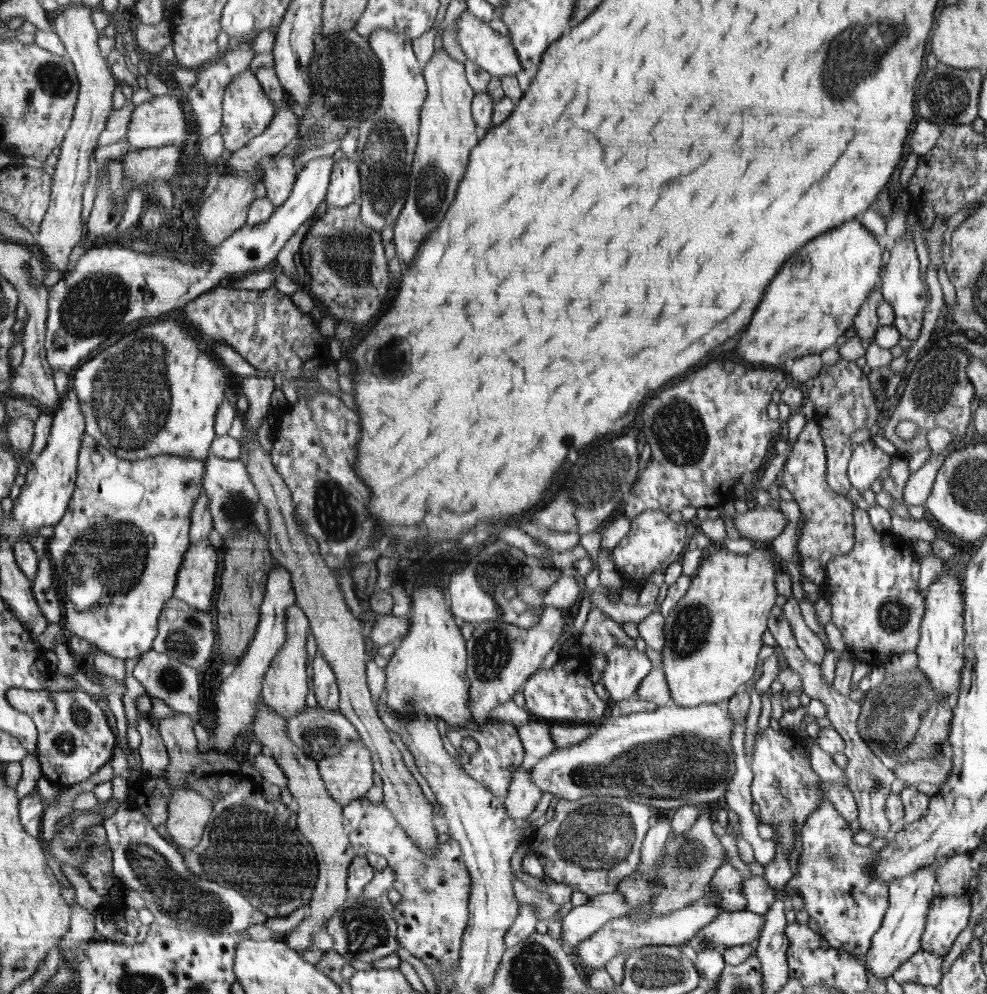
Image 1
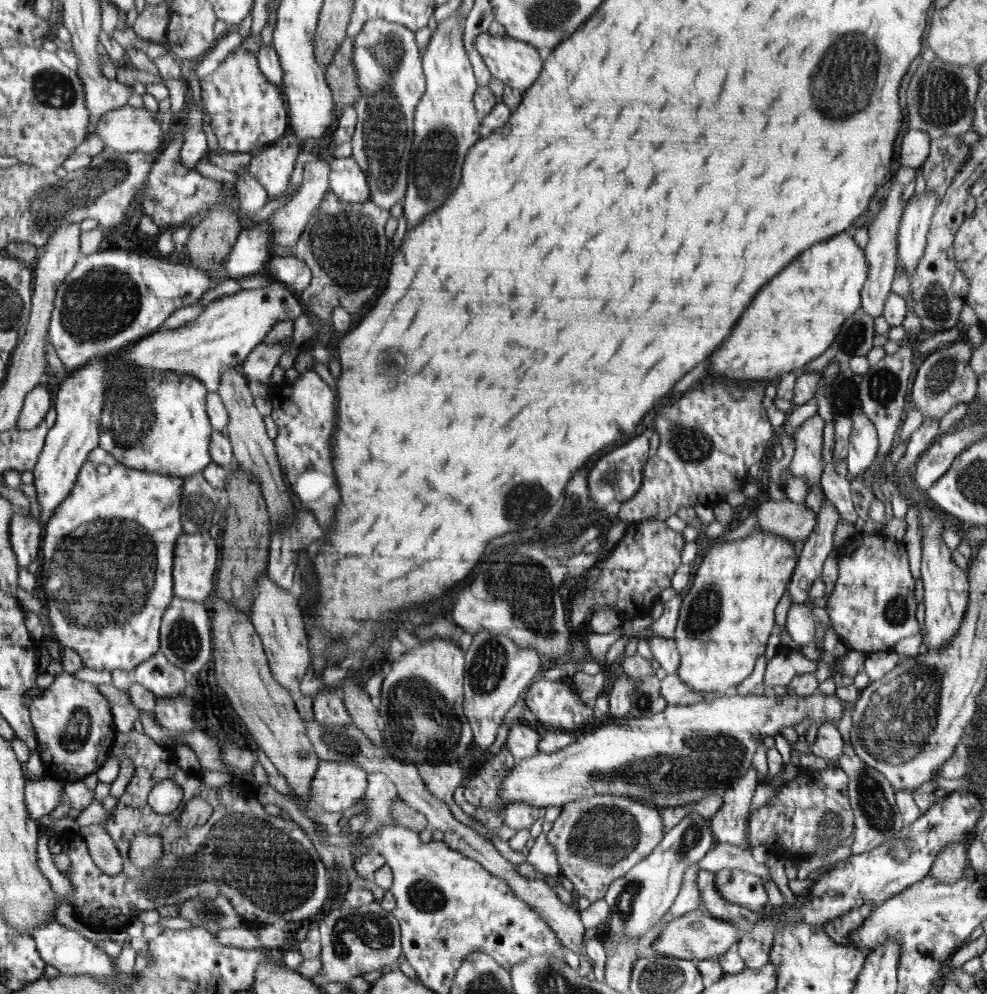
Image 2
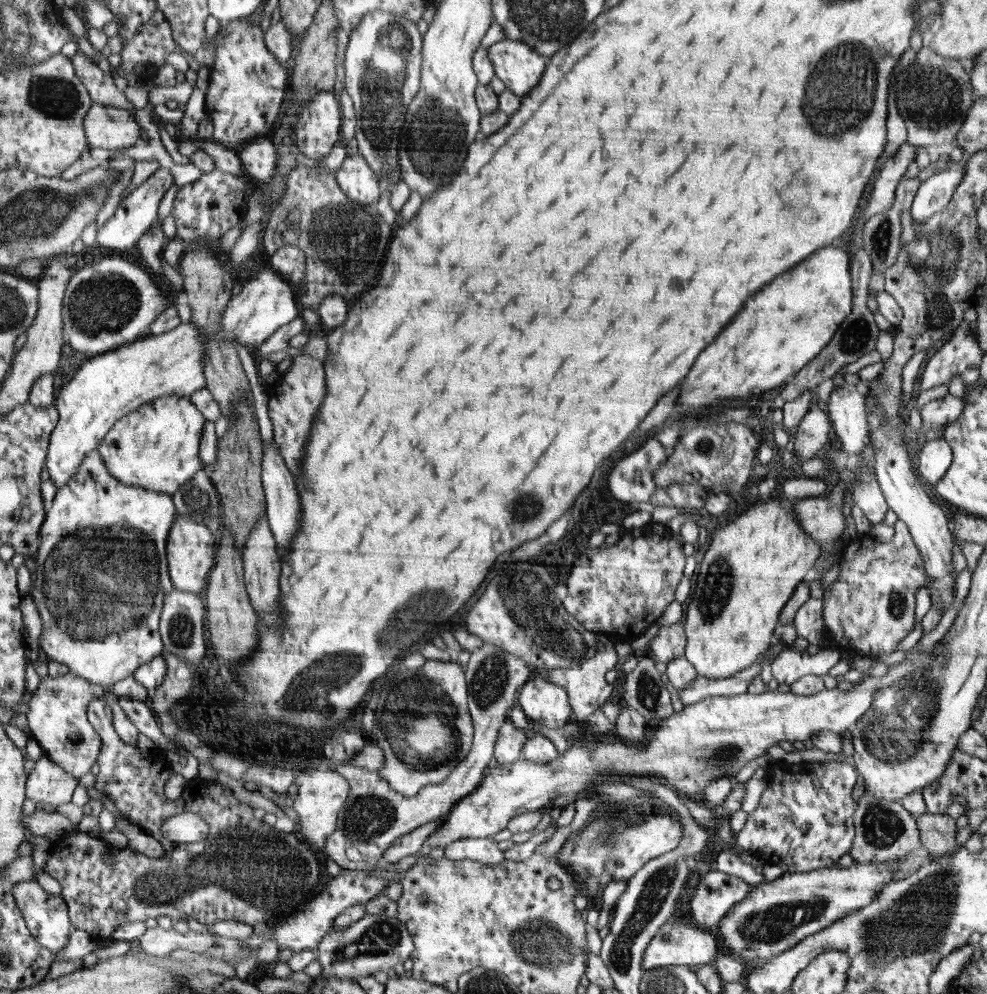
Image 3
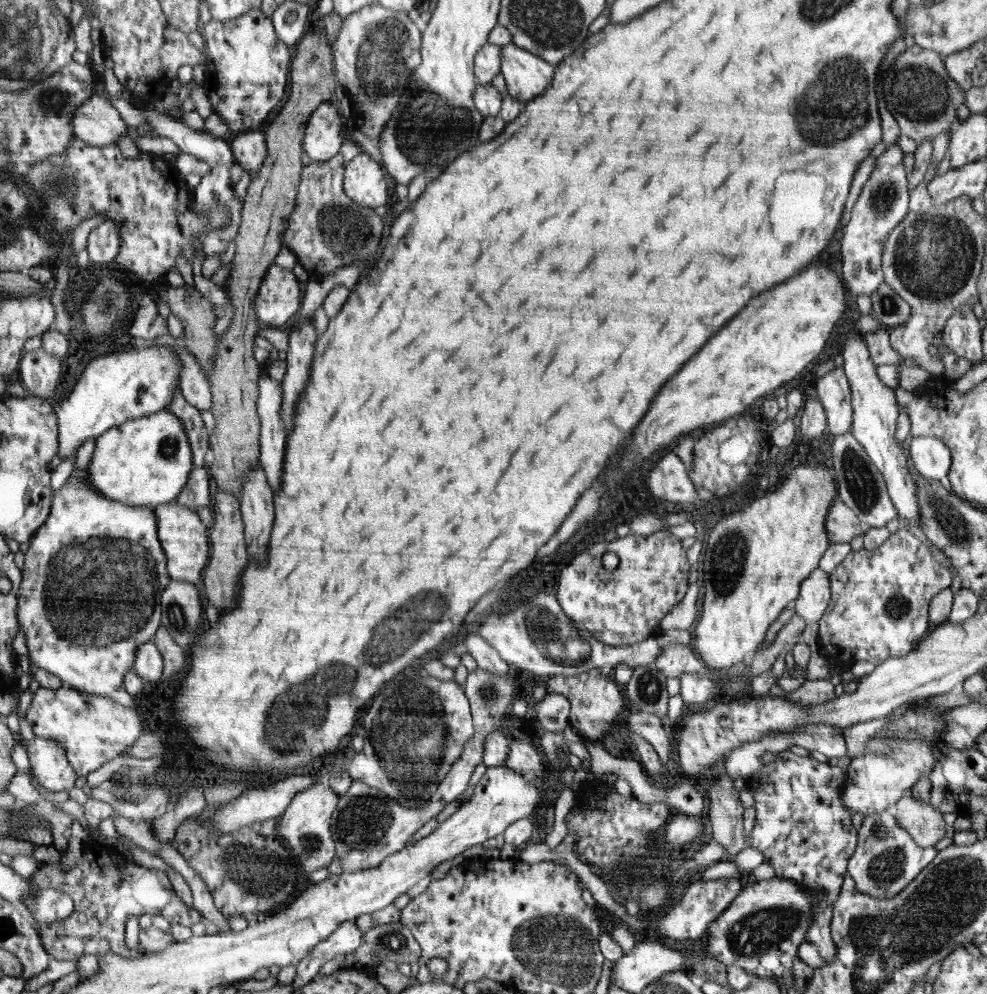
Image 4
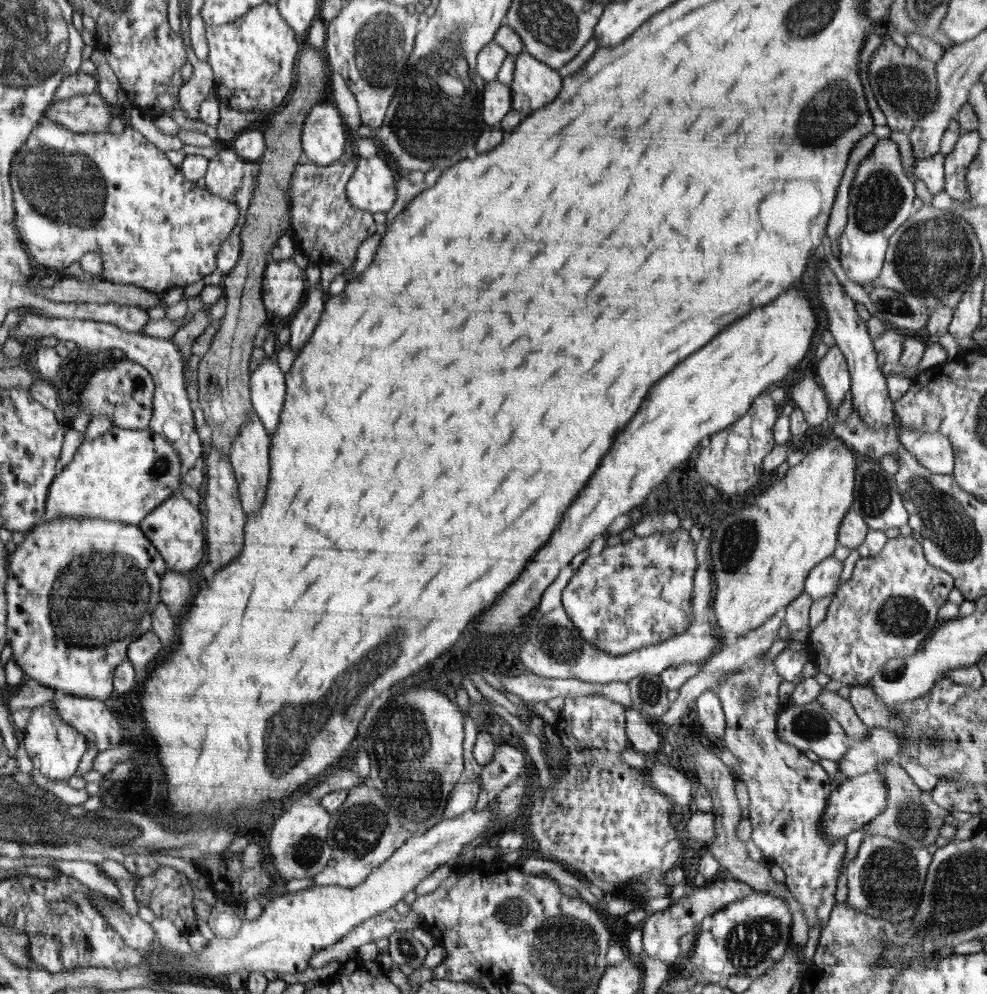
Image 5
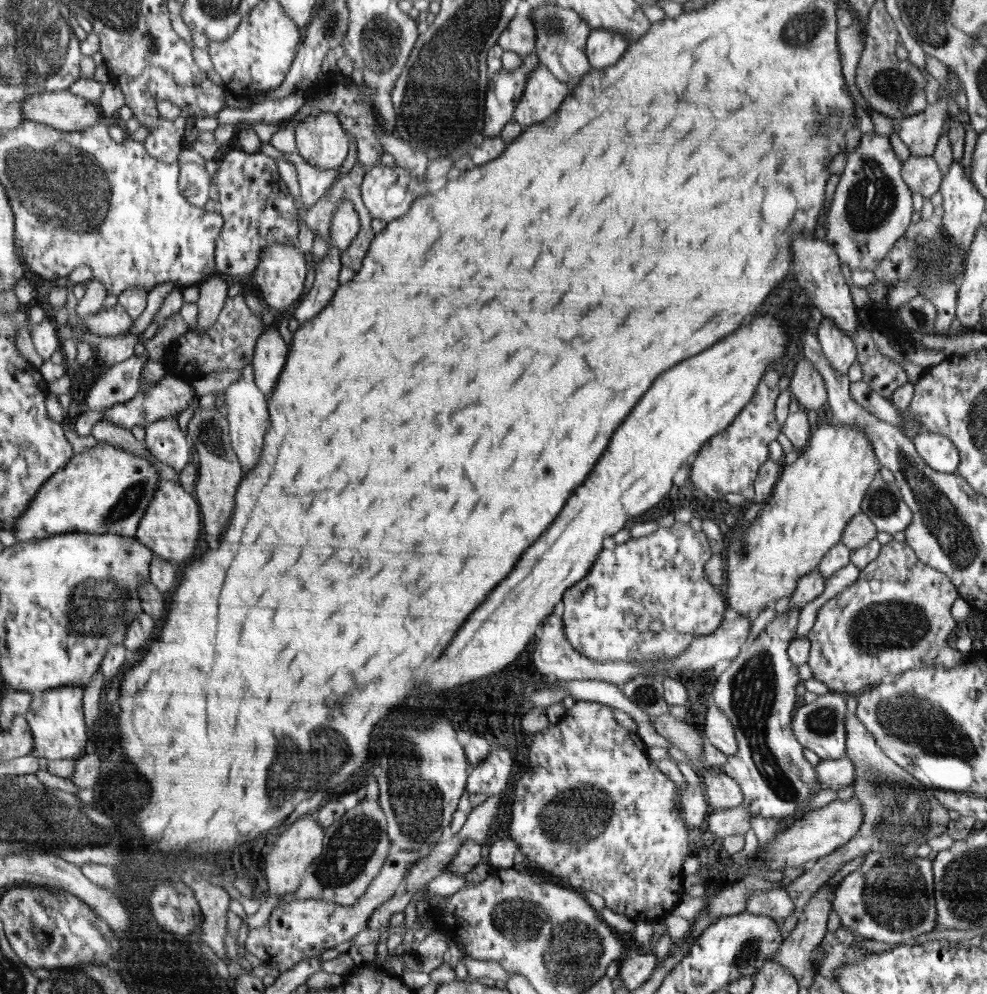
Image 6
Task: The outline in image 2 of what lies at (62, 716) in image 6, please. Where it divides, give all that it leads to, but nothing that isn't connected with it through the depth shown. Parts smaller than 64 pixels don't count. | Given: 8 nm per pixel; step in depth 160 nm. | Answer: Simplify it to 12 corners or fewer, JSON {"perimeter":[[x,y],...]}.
{"perimeter":[[45,773],[26,784],[30,816],[39,820],[61,803],[64,784]]}

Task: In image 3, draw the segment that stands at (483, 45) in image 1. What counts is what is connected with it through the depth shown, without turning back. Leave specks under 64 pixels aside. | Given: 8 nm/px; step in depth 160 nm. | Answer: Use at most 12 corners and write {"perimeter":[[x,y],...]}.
{"perimeter":[[522,40],[487,47],[495,75],[519,97],[547,67]]}

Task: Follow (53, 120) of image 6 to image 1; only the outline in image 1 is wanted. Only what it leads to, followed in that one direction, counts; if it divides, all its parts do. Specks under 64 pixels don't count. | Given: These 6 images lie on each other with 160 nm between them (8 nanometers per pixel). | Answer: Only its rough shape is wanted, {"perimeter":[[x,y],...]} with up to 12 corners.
{"perimeter":[[177,96],[135,106],[130,150],[184,142],[190,132]]}

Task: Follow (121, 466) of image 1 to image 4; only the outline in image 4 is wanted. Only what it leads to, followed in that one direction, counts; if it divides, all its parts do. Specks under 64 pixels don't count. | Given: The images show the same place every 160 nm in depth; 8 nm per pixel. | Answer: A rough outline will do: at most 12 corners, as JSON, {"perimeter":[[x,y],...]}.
{"perimeter":[[78,449],[29,544],[29,658],[133,707],[171,583],[155,508]]}

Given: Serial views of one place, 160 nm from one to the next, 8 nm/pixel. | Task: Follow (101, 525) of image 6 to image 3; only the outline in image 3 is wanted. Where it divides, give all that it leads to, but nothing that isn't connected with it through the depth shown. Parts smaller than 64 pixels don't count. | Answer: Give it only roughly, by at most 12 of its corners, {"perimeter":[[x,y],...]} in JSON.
{"perimeter":[[167,394],[97,451],[118,482],[172,497],[196,472],[205,416]]}

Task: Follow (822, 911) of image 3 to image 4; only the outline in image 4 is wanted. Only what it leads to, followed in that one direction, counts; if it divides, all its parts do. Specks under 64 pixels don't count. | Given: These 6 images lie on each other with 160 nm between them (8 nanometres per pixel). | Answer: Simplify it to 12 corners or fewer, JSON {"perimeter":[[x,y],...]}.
{"perimeter":[[747,879],[707,950],[786,977],[812,923],[793,880]]}

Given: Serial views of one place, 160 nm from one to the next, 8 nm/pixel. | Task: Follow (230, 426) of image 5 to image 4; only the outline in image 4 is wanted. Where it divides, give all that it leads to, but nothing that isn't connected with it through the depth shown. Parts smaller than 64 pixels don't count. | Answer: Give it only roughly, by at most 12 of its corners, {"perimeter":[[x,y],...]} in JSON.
{"perimeter":[[322,31],[290,96],[241,210],[234,317],[208,376],[213,488],[241,498],[261,456],[255,300],[296,206],[304,128],[336,90]]}

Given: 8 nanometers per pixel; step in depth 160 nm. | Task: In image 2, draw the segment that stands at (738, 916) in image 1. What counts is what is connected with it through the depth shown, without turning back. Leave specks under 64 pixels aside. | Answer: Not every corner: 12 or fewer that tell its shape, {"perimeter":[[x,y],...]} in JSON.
{"perimeter":[[686,912],[650,948],[664,958],[718,959],[741,933],[726,919]]}

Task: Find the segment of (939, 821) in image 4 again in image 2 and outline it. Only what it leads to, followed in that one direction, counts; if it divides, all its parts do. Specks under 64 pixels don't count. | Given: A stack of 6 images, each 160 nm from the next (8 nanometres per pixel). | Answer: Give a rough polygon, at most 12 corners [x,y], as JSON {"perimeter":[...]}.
{"perimeter":[[964,841],[949,842],[929,874],[940,882],[960,880],[969,866]]}

